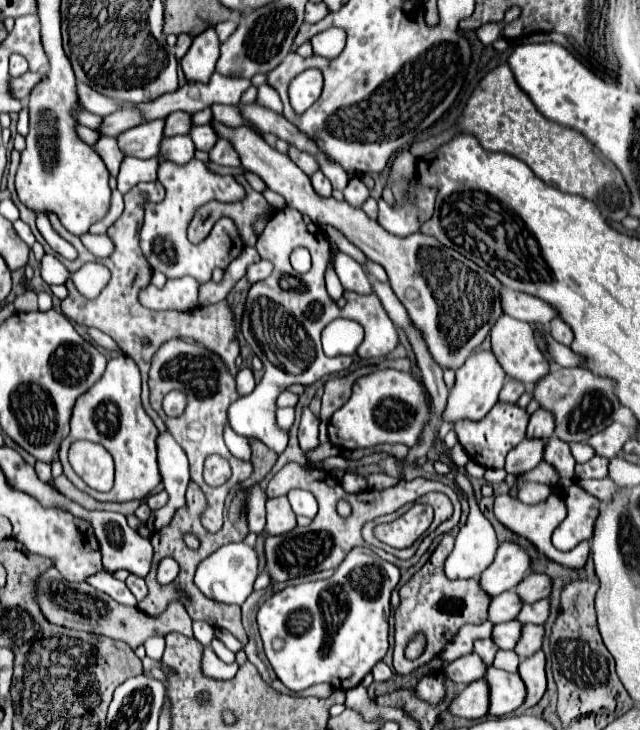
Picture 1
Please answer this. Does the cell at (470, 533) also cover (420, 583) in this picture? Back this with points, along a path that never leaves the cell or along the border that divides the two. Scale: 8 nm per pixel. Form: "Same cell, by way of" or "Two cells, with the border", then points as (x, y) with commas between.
Two cells, with the border (454, 536), (455, 543), (453, 549), (451, 550), (449, 556), (446, 557), (446, 560), (443, 564), (444, 575), (449, 580), (478, 579)

